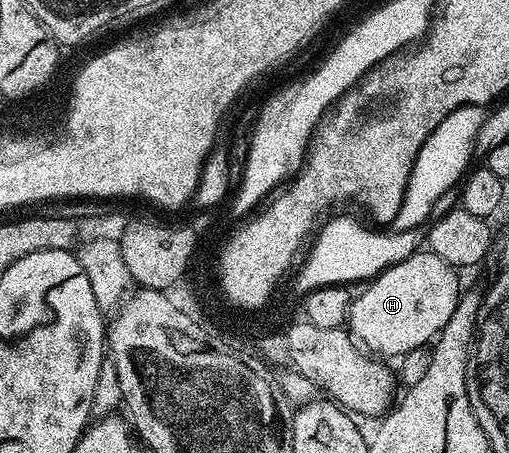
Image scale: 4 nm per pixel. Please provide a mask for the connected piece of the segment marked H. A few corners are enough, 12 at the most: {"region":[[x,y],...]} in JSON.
{"region":[[427,250],[353,299],[347,331],[380,358],[435,341],[457,269]]}

